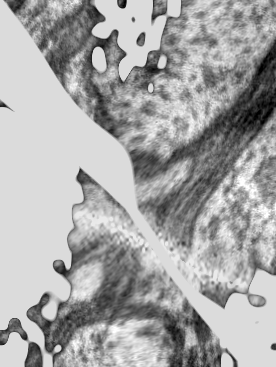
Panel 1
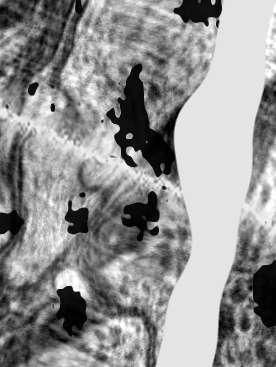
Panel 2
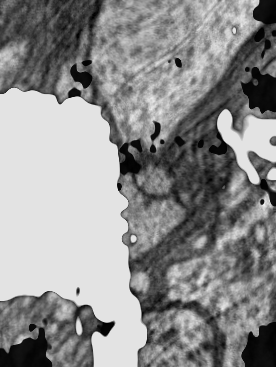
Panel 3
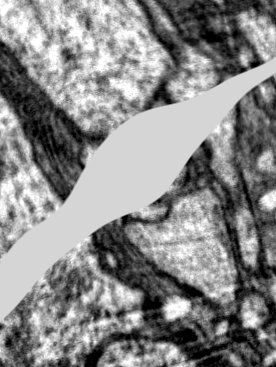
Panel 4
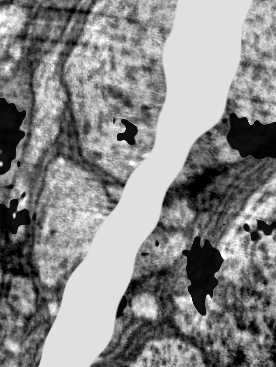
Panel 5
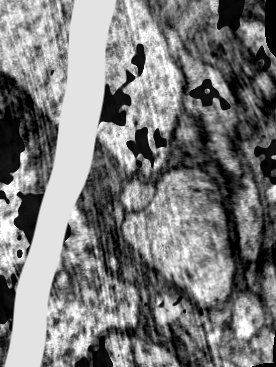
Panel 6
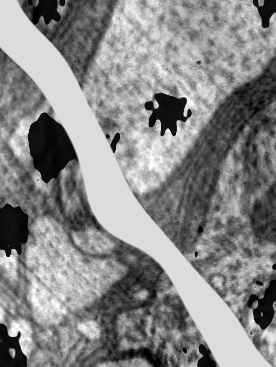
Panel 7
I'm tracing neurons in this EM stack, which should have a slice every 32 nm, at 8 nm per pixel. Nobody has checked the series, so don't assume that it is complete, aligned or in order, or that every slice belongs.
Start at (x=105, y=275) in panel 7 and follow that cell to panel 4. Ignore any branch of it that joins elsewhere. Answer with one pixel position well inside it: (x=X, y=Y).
(x=194, y=248)

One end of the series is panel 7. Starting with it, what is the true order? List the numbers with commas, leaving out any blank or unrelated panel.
7, 3, 6, 4, 5, 2, 1

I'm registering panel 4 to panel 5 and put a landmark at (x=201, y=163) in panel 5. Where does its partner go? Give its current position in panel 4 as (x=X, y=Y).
(x=73, y=113)

